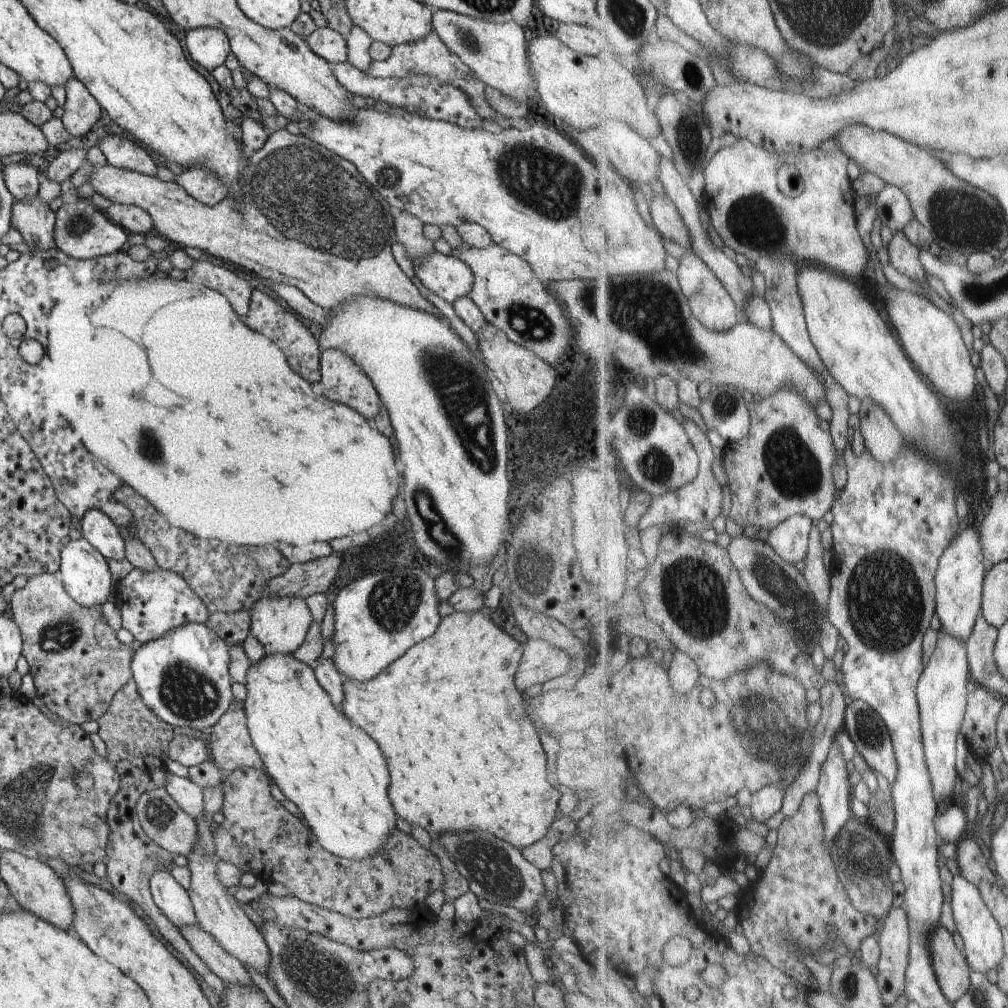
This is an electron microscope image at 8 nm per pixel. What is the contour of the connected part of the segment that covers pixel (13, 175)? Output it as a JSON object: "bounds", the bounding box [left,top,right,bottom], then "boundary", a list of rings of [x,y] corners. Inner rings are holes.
{"bounds":[3,161,43,202],"boundary":[[[28,161],[3,165],[3,177],[6,188],[20,202],[34,198],[39,194],[43,177]]]}

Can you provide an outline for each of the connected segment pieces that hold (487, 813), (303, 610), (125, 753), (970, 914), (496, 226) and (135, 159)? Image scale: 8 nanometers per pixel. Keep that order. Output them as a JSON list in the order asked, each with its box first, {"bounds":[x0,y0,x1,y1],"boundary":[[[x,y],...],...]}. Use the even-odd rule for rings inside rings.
[{"bounds":[342,611,560,851],"boundary":[[[483,611],[458,612],[442,617],[436,632],[418,642],[414,648],[406,651],[398,660],[389,664],[372,680],[358,682],[352,678],[343,680],[344,700],[342,710],[346,718],[367,732],[377,743],[386,756],[386,766],[390,773],[390,785],[388,786],[388,796],[397,816],[406,820],[412,826],[426,828],[430,834],[450,834],[450,832],[466,832],[466,830],[488,830],[496,834],[497,838],[508,842],[518,851],[542,840],[555,820],[556,811],[559,809],[560,792],[554,790],[554,786],[548,782],[549,765],[546,754],[542,750],[542,744],[536,734],[536,726],[525,714],[524,696],[515,684],[515,674],[518,670],[520,659],[522,658],[523,647],[511,636],[503,632],[490,616]]]},{"bounds":[249,595,313,654],"boundary":[[[263,595],[262,598],[256,600],[254,606],[249,610],[251,620],[251,634],[262,644],[265,654],[290,654],[296,652],[306,634],[308,634],[308,628],[312,624],[313,616],[306,604],[306,600],[302,596],[274,596]]]},{"bounds":[97,678,175,772],"boundary":[[[133,678],[116,692],[107,710],[97,718],[97,723],[99,724],[97,733],[106,744],[107,758],[110,762],[128,760],[148,772],[159,766],[166,769],[167,762],[170,760],[169,742],[175,736],[173,726],[160,720],[145,706],[138,695]]]},{"bounds":[953,874,1006,974],"boundary":[[[964,874],[956,876],[953,885],[955,917],[959,932],[964,938],[965,951],[972,968],[975,969],[975,972],[984,974],[990,972],[990,970],[997,970],[998,966],[1002,966],[1002,962],[1006,958],[1003,925],[996,918],[995,912],[984,898],[982,890],[971,880],[968,880]]]},{"bounds":[302,108,668,282],"boundary":[[[362,108],[356,110],[356,116],[352,120],[342,120],[342,124],[336,120],[330,120],[328,116],[318,116],[314,122],[307,122],[308,130],[302,134],[309,139],[324,146],[324,148],[332,151],[340,158],[350,161],[356,166],[358,172],[364,176],[364,180],[371,184],[379,194],[386,199],[387,204],[396,210],[406,210],[412,216],[416,216],[422,224],[436,224],[442,228],[444,226],[458,227],[462,222],[470,221],[481,224],[489,233],[491,240],[496,245],[503,247],[505,250],[520,256],[529,266],[536,272],[541,282],[554,282],[554,280],[575,280],[578,279],[600,279],[600,276],[610,278],[613,275],[632,275],[632,274],[654,274],[654,272],[664,272],[668,270],[666,262],[668,262],[668,248],[666,248],[666,237],[658,232],[657,226],[651,225],[640,212],[638,202],[636,202],[635,189],[638,185],[624,176],[616,165],[613,163],[602,163],[602,166],[596,166],[585,152],[580,150],[580,146],[572,140],[568,140],[566,136],[558,134],[554,128],[534,125],[528,130],[519,129],[502,129],[499,134],[494,134],[486,129],[465,129],[439,120],[430,120],[418,114],[410,114],[405,112],[404,115],[388,114],[388,112],[378,112],[374,108]],[[392,170],[390,176],[394,176],[390,184],[386,186],[384,180],[384,172]]]},{"bounds":[100,136,158,176],"boundary":[[[125,136],[104,138],[100,142],[100,150],[108,158],[109,165],[132,169],[148,174],[148,176],[156,176],[156,172],[158,172],[158,168],[154,164],[154,157],[147,153],[147,149],[128,140]]]}]

